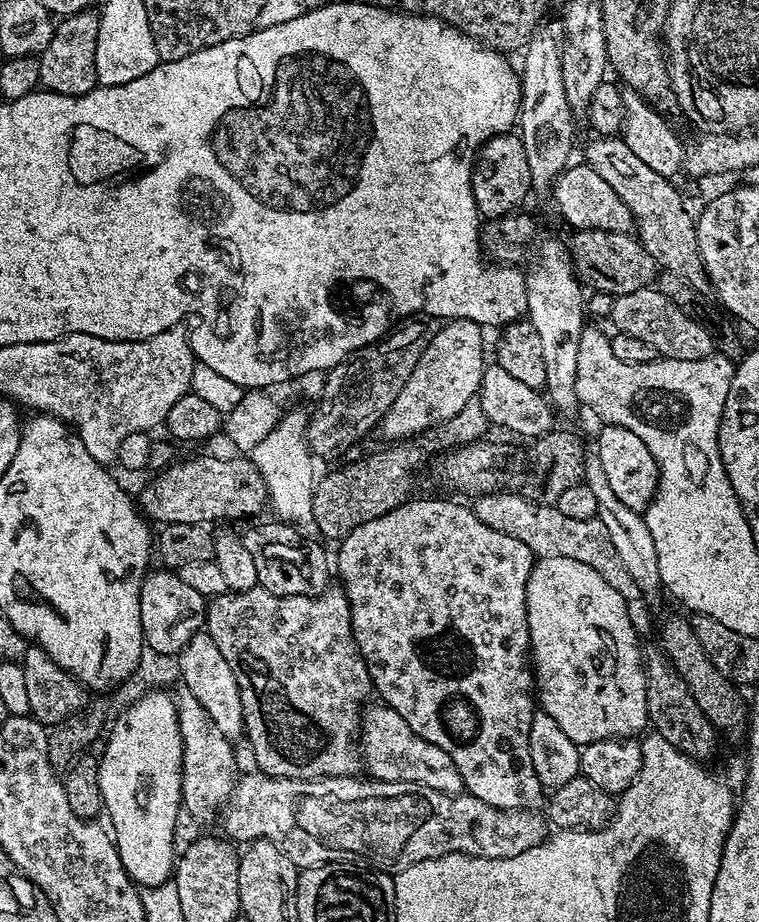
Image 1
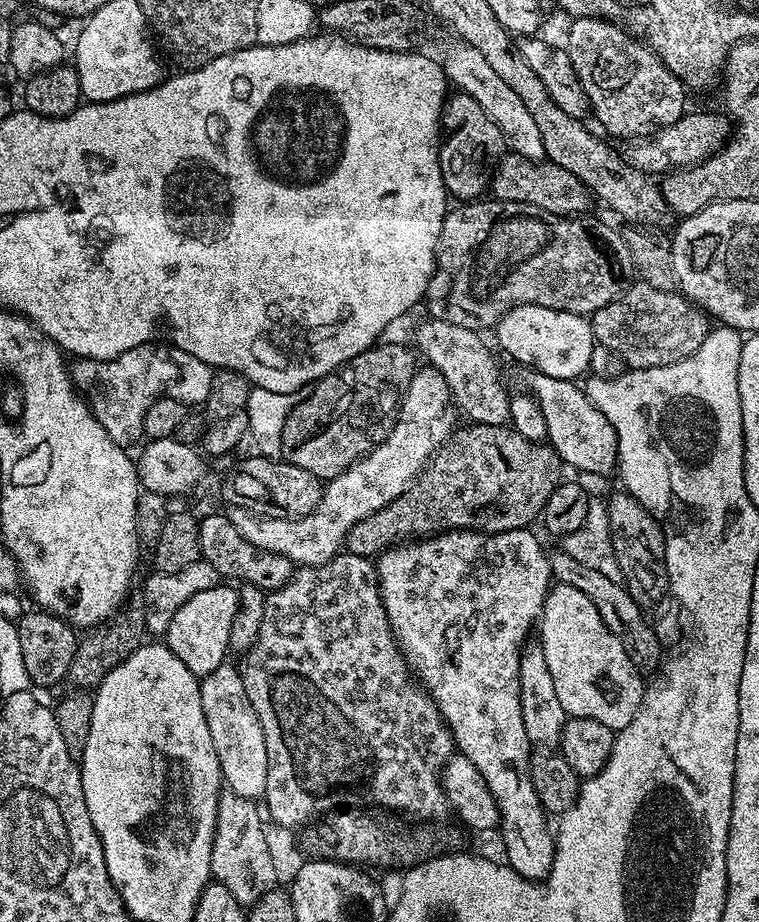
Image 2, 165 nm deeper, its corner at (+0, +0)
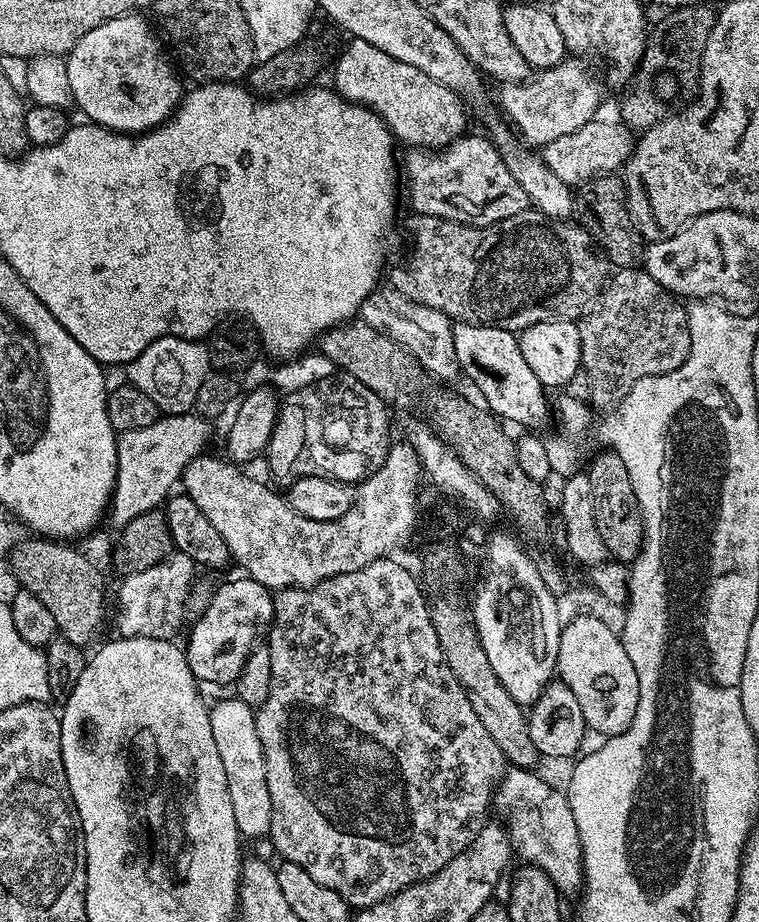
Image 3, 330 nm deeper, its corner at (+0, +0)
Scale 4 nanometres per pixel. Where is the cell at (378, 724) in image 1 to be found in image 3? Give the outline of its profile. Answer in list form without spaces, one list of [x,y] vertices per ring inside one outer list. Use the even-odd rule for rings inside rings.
[[[509,767],[494,797],[497,809],[508,812],[506,827],[508,837],[512,840],[513,849],[518,853],[525,865],[540,868],[556,884],[556,889],[565,897],[572,896],[584,887],[584,855],[582,854],[582,838],[578,838],[578,825],[574,823],[574,810],[570,810],[570,802],[563,791],[551,788],[535,771],[526,768]]]

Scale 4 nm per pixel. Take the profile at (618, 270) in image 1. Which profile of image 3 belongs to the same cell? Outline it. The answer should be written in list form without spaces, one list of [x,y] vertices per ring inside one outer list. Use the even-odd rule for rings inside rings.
[[[535,210],[481,228],[433,216],[409,217],[404,224],[408,249],[392,269],[387,269],[387,279],[406,298],[442,311],[456,322],[485,324],[519,334],[538,322],[576,320],[603,292],[610,276],[608,257],[583,226],[568,220],[552,220]]]

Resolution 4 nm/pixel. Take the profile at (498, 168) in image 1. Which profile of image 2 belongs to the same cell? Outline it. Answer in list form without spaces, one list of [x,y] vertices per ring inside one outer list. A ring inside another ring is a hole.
[[[462,91],[449,95],[444,106],[442,124],[446,135],[440,145],[440,158],[443,161],[444,184],[448,187],[449,197],[460,202],[481,199],[489,191],[496,165],[506,155],[504,132],[474,98]]]

